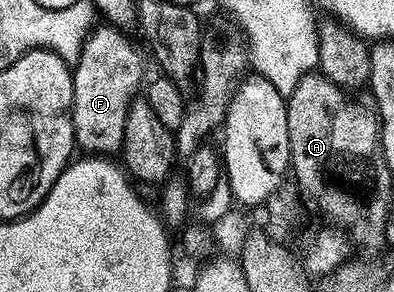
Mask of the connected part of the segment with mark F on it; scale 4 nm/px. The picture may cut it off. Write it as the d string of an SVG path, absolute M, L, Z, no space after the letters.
M111 26L93 27L88 33L88 40L80 59L71 69L72 74L72 130L75 147L81 153L95 154L100 158L112 158L121 151L124 142L126 113L132 100L132 95L137 93L136 87L145 79L144 68L140 65L140 56L132 49L131 44L119 28Z

